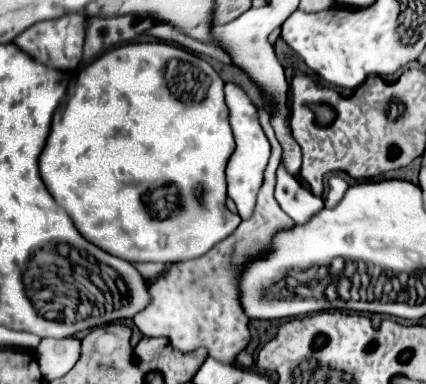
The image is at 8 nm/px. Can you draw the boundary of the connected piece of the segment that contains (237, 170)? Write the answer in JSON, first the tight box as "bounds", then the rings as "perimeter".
{"bounds":[224,82,270,220],"perimeter":[[[228,82],[224,86],[224,94],[226,94],[226,104],[230,108],[230,126],[234,132],[234,140],[236,140],[236,150],[228,160],[226,166],[226,180],[228,180],[228,198],[234,200],[238,214],[242,220],[248,220],[254,212],[254,204],[256,204],[256,196],[258,190],[264,182],[264,170],[268,166],[268,158],[270,158],[270,142],[260,126],[258,120],[258,108],[254,106],[254,102],[248,98],[248,94],[238,86]]]}

